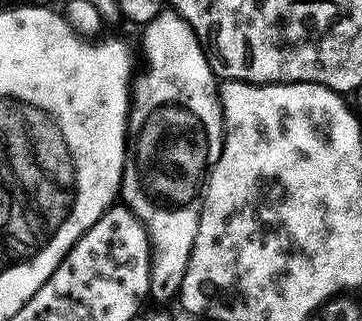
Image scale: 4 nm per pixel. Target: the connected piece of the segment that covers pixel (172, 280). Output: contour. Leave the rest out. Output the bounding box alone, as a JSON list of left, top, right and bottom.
[120,164,208,302]

